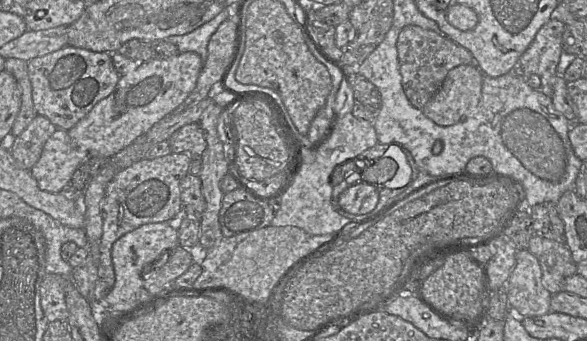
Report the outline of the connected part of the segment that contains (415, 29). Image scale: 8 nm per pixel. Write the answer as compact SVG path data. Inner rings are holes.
M407 26L400 31L397 40L397 53L403 90L410 103L420 110L423 110L435 95L452 69L460 65L478 65L466 48L446 35L439 35L419 26Z

